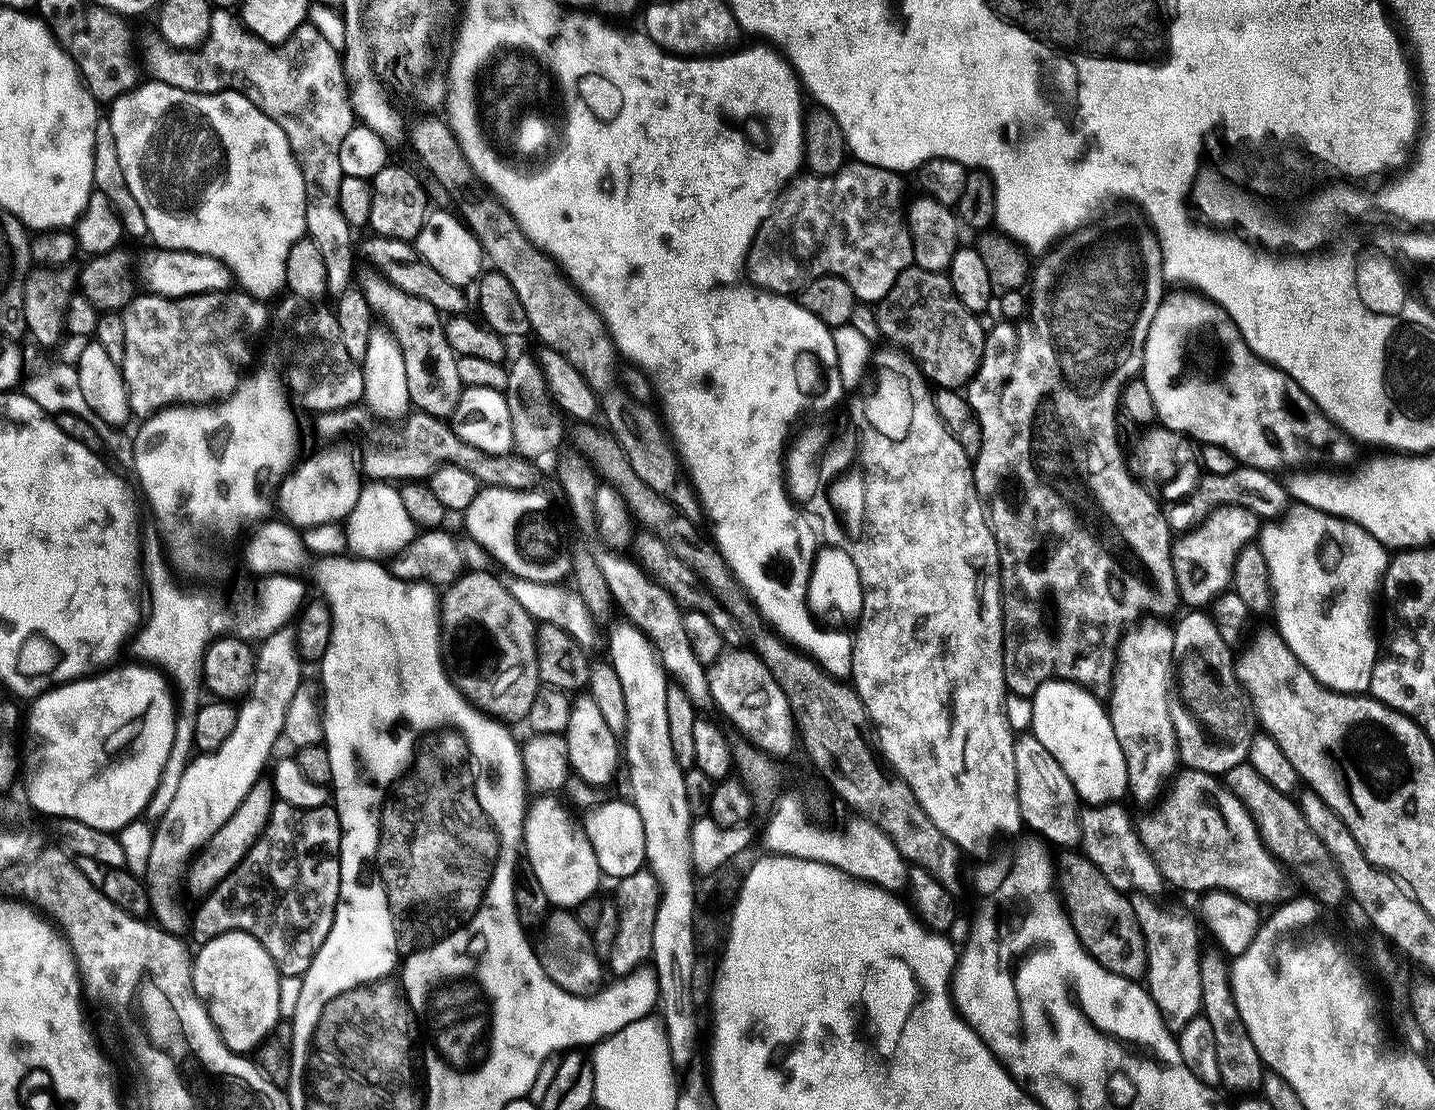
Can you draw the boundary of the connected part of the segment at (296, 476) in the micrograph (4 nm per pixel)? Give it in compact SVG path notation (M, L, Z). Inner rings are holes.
M324 446L313 456L305 455L279 486L279 515L297 530L347 521L350 510L354 510L354 502L358 502L362 472L357 457L355 460L346 449L332 447L336 446Z

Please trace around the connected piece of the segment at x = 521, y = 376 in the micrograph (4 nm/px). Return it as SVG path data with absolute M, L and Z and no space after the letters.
M520 356L513 364L507 365L508 381L504 387L504 397L510 406L510 430L512 431L512 447L515 455L527 458L533 462L539 461L539 456L548 456L560 443L565 443L565 421L552 403L552 397L548 394L548 383L544 381L544 375L540 365L535 359L528 356Z

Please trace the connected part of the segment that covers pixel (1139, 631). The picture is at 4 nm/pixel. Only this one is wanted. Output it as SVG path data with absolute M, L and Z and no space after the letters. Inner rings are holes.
M1144 618L1125 631L1120 637L1120 645L1116 648L1116 668L1112 671L1112 687L1106 697L1108 717L1114 726L1114 738L1118 738L1118 746L1122 746L1122 758L1126 758L1127 795L1133 796L1140 804L1149 803L1148 805L1151 805L1165 791L1170 777L1178 768L1176 735L1174 726L1170 722L1170 702L1168 701L1174 679L1172 674L1174 634L1172 630L1173 625L1163 619Z

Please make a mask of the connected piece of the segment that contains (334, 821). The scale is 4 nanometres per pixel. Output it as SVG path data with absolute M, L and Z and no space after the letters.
M277 802L272 808L268 825L262 830L258 842L218 882L215 890L199 901L190 916L191 943L199 946L215 936L227 932L250 934L274 958L274 966L281 976L303 977L310 966L312 956L326 942L330 926L334 922L336 904L340 901L340 819L335 807L299 808Z

